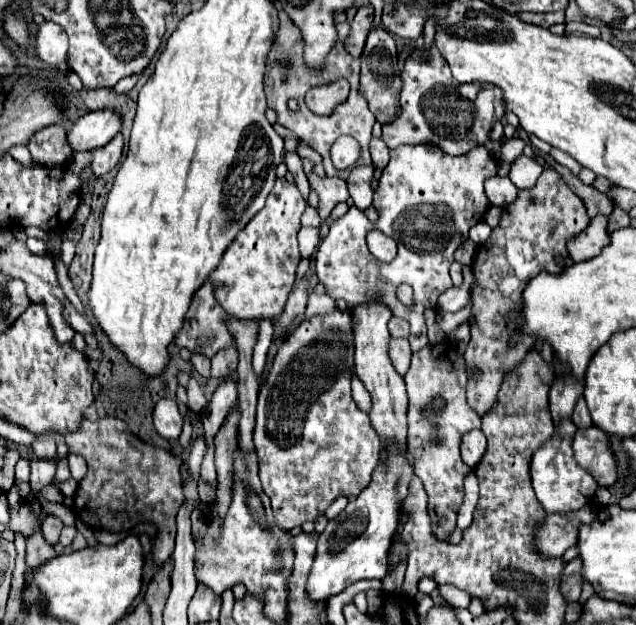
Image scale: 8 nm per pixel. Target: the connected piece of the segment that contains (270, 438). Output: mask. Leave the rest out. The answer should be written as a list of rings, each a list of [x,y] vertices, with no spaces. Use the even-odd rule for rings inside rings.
[[[347,311],[305,319],[279,347],[271,373],[259,389],[253,433],[259,477],[265,495],[271,499],[275,519],[283,529],[295,529],[307,521],[317,521],[339,495],[359,495],[371,483],[373,469],[379,461],[381,441],[379,435],[375,435],[367,413],[363,413],[351,397],[353,349],[351,315]]]

